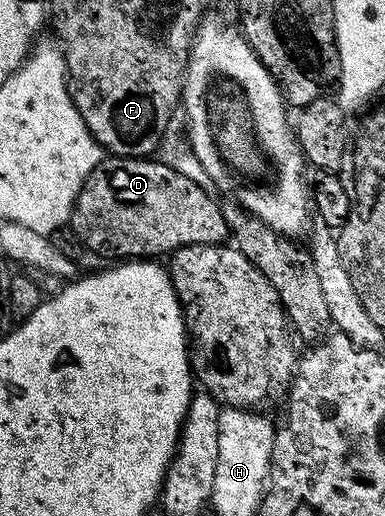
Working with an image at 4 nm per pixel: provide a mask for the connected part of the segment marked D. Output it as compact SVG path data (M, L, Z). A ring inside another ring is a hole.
M107 155L85 179L72 207L69 226L87 253L115 257L111 259L159 259L162 253L170 255L186 245L222 245L228 240L229 217L219 210L211 195L162 159Z

